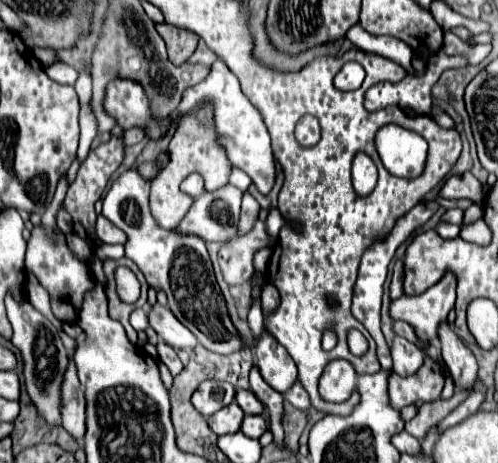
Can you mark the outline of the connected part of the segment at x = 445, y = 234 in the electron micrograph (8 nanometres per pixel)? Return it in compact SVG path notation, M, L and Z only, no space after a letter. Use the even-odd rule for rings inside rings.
M440 223L440 225L436 227L436 231L438 231L438 235L440 235L442 239L454 239L454 237L458 237L458 233L460 233L460 225Z

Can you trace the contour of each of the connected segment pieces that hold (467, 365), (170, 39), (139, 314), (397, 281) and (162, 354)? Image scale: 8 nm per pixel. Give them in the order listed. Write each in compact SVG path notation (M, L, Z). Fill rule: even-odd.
M444 321L438 327L438 339L442 345L442 359L460 389L468 389L474 385L478 377L478 365L472 351L460 341L460 337L452 331L452 327Z
M162 23L158 25L158 33L160 37L166 41L166 49L168 49L168 59L174 65L182 65L184 61L190 59L190 55L196 51L198 45L198 35L186 29L178 29L174 25Z
M134 309L130 313L130 325L136 329L136 331L144 331L148 327L146 323L146 309Z
M402 261L394 263L392 279L390 279L390 299L398 299L402 295Z
M158 341L158 343L156 343L156 351L158 351L160 361L170 369L170 373L172 373L172 375L178 375L178 371L182 371L182 367L184 367L184 365L180 363L180 359L178 359L176 351L174 351L168 343Z

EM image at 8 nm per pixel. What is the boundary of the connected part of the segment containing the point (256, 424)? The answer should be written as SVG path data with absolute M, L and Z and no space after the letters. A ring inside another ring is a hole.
M246 415L246 417L242 419L240 431L242 431L246 437L258 439L258 437L266 431L266 419L264 419L262 415Z

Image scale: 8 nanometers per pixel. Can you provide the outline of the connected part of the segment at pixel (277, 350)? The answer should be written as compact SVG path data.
M262 333L262 339L254 345L254 357L264 381L278 393L286 393L294 385L298 373L296 363L290 359L288 351L266 333Z

